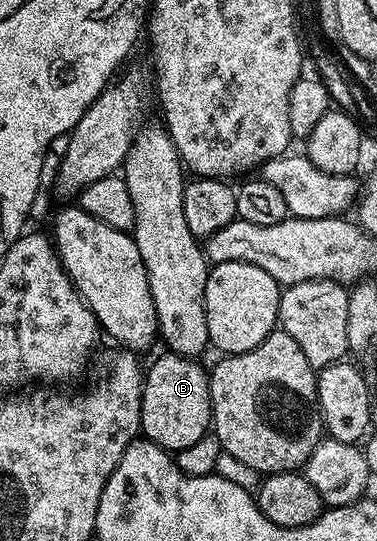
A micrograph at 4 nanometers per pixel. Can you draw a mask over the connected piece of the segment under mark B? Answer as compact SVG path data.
M164 353L145 371L141 394L140 434L167 452L176 453L210 434L213 421L209 371L188 355Z

